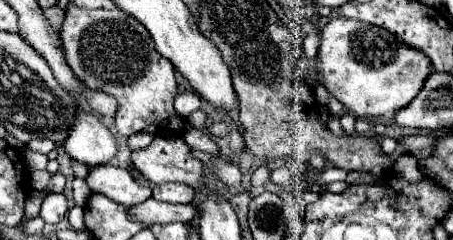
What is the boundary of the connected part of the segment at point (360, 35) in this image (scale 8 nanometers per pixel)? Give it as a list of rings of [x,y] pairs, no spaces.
[[[345,17],[331,19],[319,33],[317,69],[329,95],[343,103],[355,117],[383,117],[409,105],[425,75],[429,59],[381,27]]]

